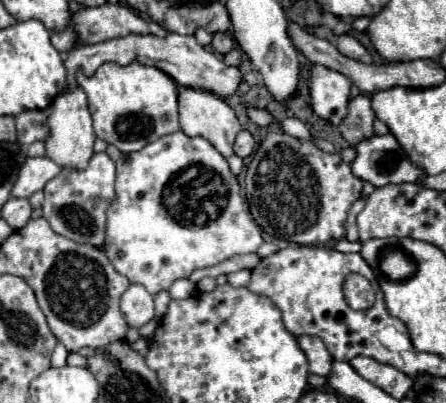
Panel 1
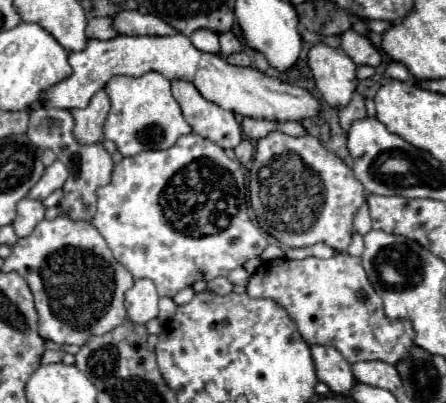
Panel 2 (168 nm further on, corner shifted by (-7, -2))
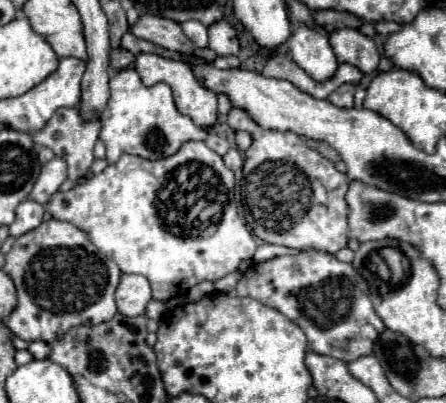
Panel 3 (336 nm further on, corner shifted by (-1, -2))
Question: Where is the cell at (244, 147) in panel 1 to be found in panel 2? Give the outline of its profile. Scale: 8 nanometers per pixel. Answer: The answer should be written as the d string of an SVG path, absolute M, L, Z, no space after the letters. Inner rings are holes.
M246 138L234 148L234 152L236 152L236 158L240 160L240 164L248 164L252 160L252 156L254 156L254 142Z

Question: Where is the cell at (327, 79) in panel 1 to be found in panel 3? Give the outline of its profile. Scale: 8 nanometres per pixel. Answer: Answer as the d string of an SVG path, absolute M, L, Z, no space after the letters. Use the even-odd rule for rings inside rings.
M298 26L288 38L288 50L292 60L314 80L328 80L338 68L328 38L314 28Z

